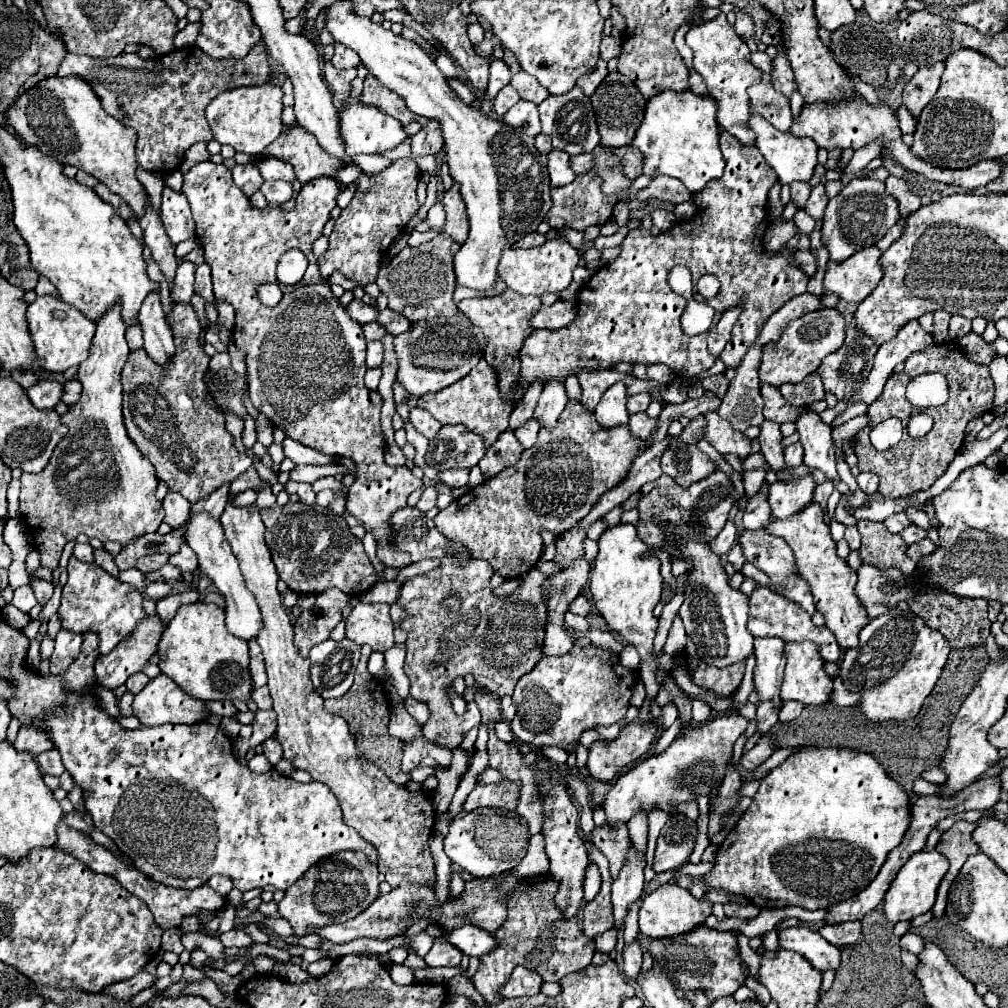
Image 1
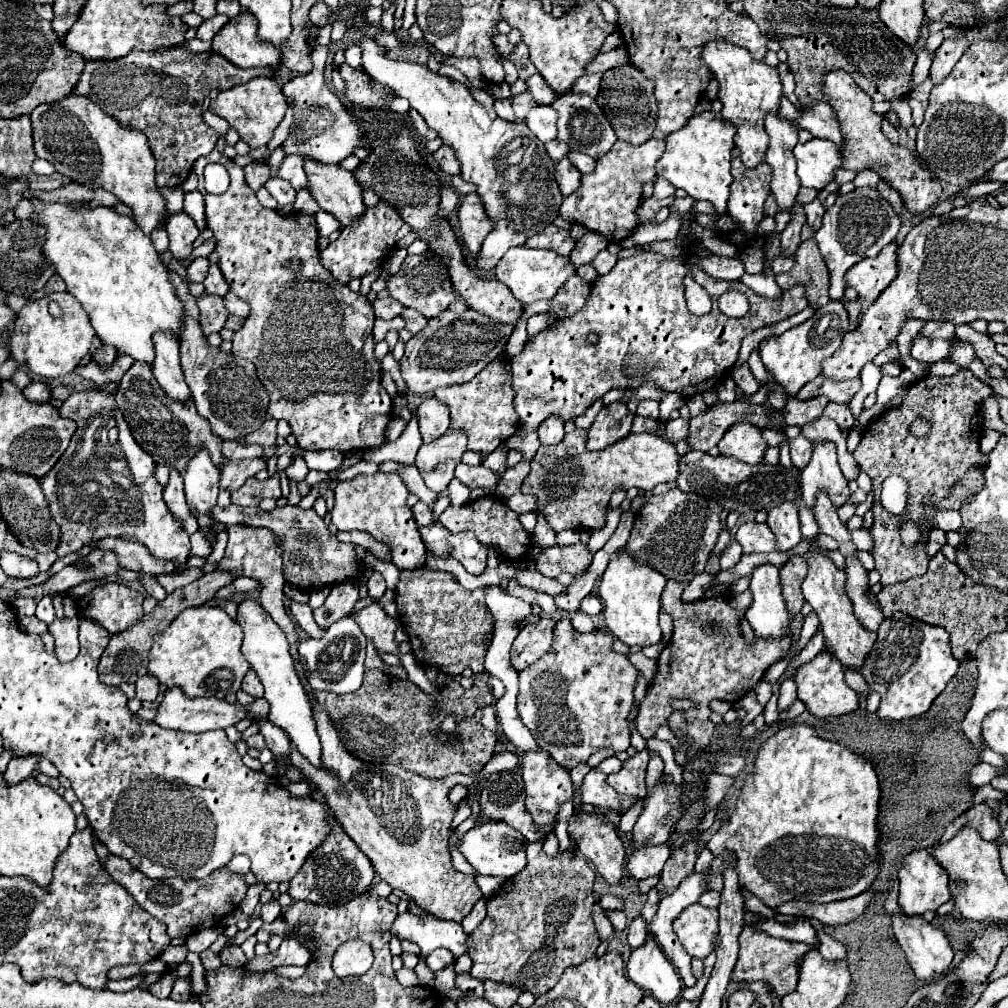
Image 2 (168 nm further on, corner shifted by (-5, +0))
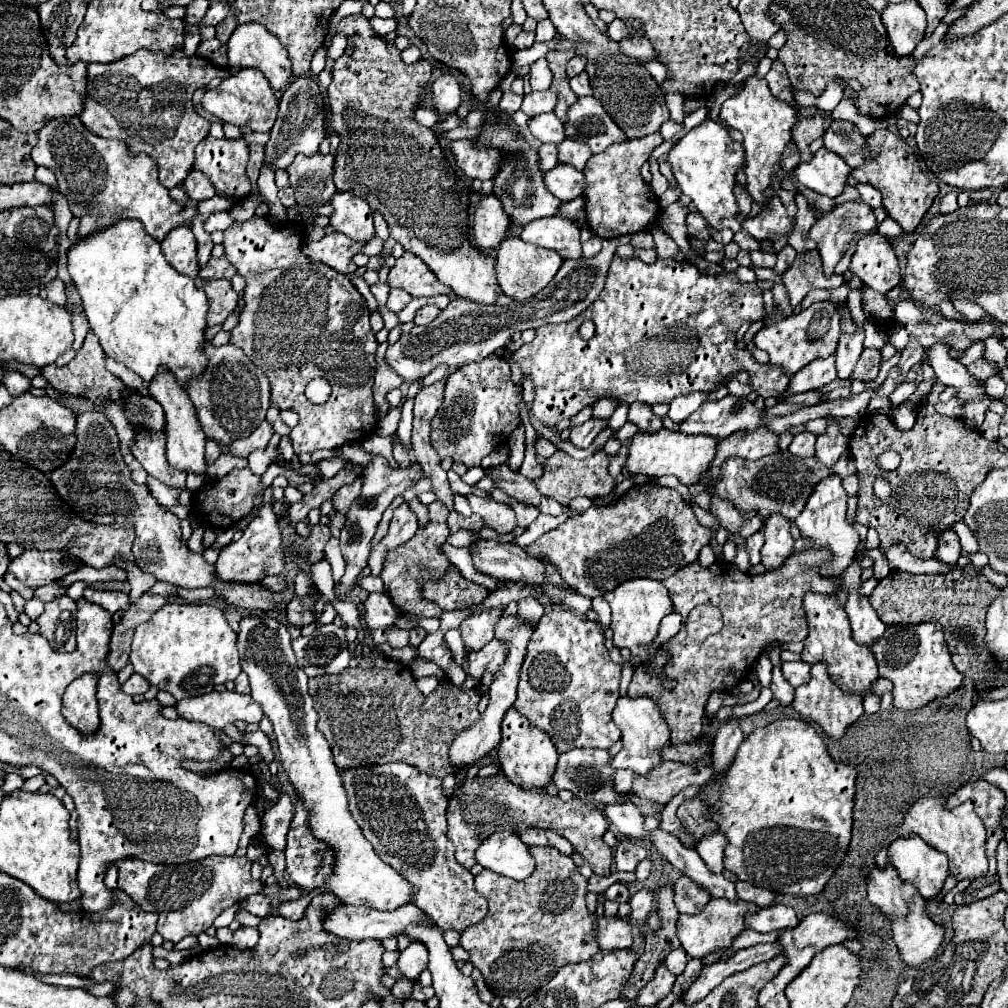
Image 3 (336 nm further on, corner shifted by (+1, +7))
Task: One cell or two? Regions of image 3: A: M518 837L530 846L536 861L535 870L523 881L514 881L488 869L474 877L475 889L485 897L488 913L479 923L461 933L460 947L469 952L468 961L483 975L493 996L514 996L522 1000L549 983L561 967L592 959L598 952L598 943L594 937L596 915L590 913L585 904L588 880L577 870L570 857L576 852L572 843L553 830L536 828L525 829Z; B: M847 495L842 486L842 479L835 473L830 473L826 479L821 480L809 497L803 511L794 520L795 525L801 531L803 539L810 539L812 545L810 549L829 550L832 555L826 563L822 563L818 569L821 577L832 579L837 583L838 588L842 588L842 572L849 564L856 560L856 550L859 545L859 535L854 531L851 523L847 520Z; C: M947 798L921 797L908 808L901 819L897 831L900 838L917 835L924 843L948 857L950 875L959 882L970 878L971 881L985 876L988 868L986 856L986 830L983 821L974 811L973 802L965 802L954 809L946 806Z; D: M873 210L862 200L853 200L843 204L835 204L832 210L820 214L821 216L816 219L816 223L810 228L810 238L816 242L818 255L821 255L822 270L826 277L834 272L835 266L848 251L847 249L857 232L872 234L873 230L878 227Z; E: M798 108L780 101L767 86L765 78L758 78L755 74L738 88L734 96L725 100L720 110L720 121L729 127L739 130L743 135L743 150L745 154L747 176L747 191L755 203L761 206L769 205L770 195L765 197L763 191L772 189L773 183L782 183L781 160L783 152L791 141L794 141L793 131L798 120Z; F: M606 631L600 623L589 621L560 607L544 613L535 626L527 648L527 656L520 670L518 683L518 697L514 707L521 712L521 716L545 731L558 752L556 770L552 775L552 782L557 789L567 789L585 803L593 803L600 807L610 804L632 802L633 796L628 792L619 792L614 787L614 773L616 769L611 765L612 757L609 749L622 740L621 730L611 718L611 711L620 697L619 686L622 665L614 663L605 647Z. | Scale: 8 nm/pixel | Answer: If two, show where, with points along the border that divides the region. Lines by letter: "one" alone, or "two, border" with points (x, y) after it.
A: two, border (530, 846), (552, 846), (562, 854), (569, 856)
B: one
C: one
D: one
E: one
F: two, border (607, 750), (595, 747), (575, 747), (558, 753)

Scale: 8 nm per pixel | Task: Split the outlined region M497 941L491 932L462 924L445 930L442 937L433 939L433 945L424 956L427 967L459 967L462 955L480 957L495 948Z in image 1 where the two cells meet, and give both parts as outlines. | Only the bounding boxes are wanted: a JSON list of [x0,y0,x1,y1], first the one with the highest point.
[[443,924,497,957],[424,937,462,967]]

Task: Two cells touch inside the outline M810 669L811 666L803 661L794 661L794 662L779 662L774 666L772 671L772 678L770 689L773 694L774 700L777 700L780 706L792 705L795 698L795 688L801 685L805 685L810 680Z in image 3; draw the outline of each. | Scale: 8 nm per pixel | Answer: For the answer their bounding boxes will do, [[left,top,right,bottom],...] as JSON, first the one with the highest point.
[[781,661,811,688],[770,662,795,706]]

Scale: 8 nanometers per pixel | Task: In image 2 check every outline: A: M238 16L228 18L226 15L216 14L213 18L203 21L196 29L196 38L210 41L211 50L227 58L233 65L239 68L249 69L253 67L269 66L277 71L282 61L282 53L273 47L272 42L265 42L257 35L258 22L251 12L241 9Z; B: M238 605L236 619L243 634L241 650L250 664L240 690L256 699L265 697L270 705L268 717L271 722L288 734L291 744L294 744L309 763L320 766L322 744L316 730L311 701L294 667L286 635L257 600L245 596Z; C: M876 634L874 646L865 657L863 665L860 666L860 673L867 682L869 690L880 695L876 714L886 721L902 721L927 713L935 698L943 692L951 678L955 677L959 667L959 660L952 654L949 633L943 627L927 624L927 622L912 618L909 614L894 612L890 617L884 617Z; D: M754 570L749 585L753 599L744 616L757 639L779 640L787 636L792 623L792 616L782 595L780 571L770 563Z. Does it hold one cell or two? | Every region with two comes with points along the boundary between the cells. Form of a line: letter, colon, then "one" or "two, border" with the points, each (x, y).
A: two, border (230, 18), (219, 29), (210, 40)
B: two, border (250, 669), (258, 676), (263, 686), (264, 696)
C: one
D: one

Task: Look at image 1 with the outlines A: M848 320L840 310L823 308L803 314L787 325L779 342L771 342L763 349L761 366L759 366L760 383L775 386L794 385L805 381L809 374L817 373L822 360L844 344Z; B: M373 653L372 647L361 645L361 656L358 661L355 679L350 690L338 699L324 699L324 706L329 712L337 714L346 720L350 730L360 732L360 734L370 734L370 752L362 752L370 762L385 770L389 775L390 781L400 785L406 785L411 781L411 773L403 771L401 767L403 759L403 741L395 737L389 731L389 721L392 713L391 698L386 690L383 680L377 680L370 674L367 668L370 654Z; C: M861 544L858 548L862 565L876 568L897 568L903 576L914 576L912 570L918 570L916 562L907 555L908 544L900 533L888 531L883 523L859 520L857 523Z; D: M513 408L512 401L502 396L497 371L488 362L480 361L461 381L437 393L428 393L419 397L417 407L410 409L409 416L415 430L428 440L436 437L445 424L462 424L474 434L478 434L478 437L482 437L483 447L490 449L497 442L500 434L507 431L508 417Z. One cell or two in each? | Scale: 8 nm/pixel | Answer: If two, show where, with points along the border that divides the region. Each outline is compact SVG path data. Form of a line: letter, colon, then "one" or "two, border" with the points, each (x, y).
A: one
B: one
C: one
D: two, border (417, 407), (420, 406), (426, 409), (443, 424)

